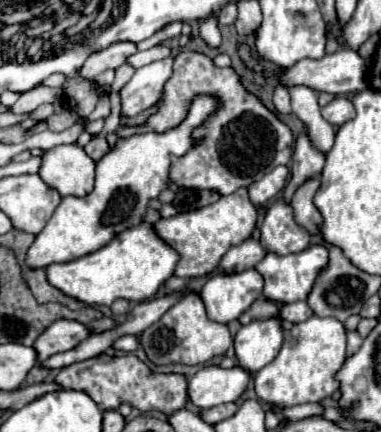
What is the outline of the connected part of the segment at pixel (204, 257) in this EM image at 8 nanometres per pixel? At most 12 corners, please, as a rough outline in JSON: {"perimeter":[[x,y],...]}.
{"perimeter":[[242,188],[154,228],[202,278],[250,238],[258,210]]}

